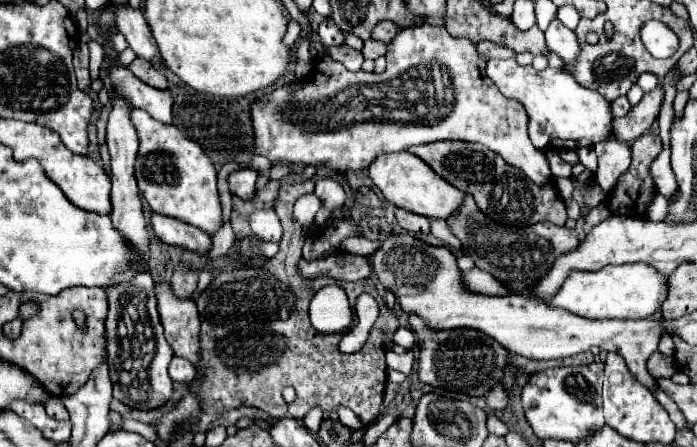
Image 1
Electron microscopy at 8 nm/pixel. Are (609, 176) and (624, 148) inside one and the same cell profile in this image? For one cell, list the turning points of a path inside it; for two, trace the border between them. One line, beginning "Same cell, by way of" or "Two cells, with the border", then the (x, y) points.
Same cell, by way of (612, 162)

